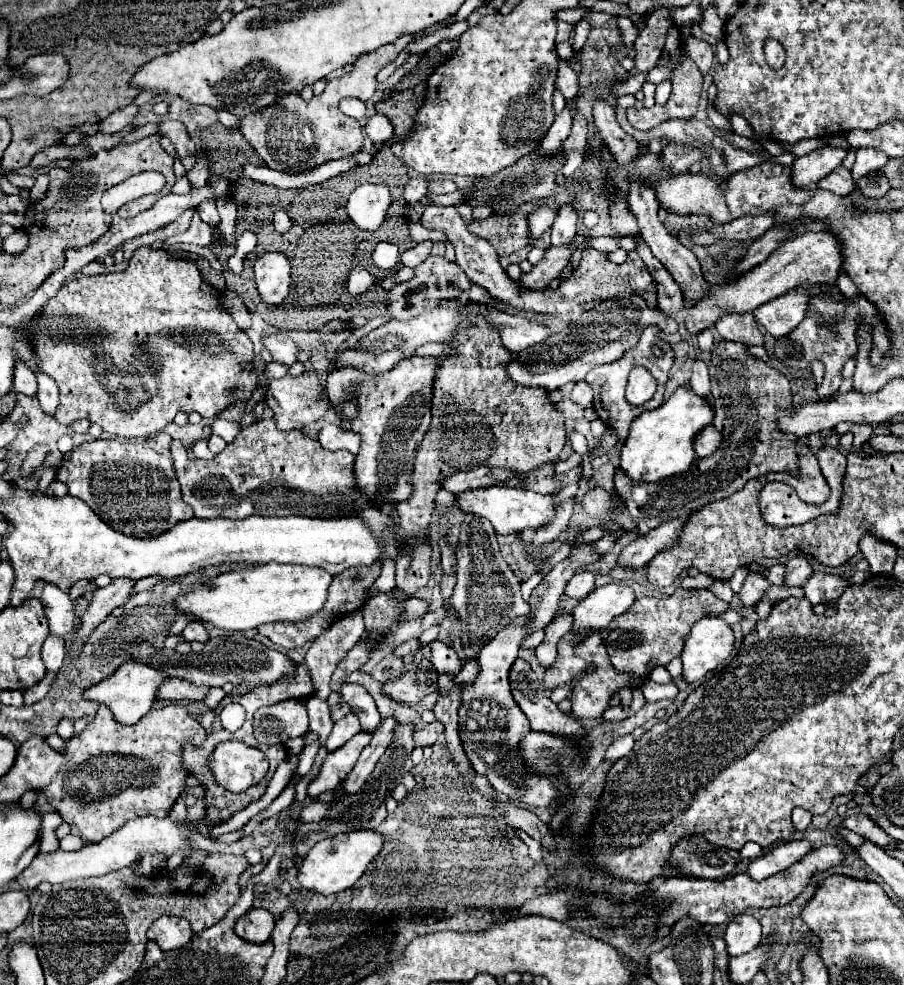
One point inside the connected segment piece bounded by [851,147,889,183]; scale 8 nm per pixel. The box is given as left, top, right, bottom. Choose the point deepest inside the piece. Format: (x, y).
(868, 159)

